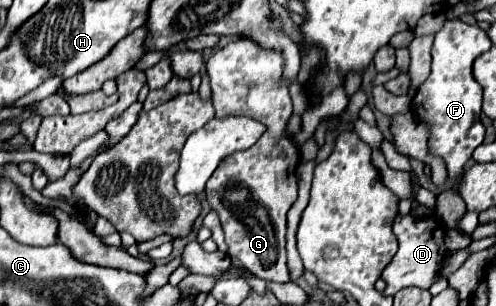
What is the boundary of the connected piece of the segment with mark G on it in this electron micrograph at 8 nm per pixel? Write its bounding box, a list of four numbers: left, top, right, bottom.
[205,39,301,283]

